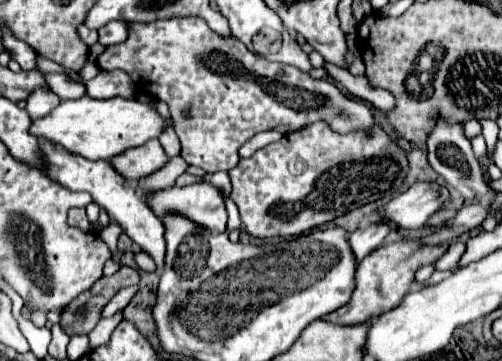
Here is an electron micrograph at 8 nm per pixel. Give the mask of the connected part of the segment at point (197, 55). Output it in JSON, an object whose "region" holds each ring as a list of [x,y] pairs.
{"region":[[[173,17],[153,23],[131,23],[129,39],[119,45],[109,45],[97,57],[97,65],[103,71],[125,71],[139,89],[145,89],[153,97],[165,101],[175,123],[175,133],[181,139],[181,157],[189,165],[201,167],[209,173],[233,169],[239,163],[239,147],[261,131],[283,127],[289,127],[289,131],[299,131],[305,125],[323,121],[337,133],[369,133],[377,125],[373,107],[367,101],[351,99],[337,85],[323,79],[313,79],[309,73],[303,73],[291,65],[279,65],[263,61],[263,57],[255,57],[255,53],[251,53],[241,41],[233,37],[219,37],[201,17]]]}

